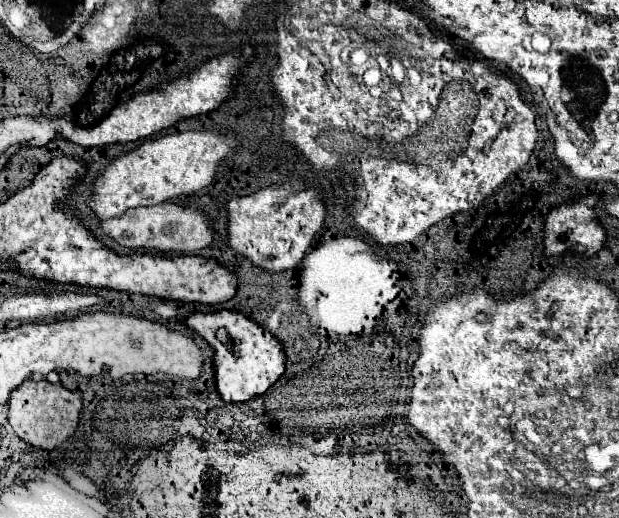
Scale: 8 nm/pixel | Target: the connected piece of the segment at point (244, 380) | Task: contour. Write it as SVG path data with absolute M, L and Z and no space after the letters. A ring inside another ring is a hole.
M221 310L213 314L191 314L185 320L187 326L197 330L213 348L215 348L215 376L217 376L217 392L225 402L249 402L257 396L263 396L285 372L285 350L283 344L257 322L249 320L247 316L231 310ZM225 328L233 336L233 346L239 352L235 358L223 342L217 340L217 330Z

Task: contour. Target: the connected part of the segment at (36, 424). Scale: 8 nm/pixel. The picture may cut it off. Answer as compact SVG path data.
M27 378L15 392L11 392L9 398L9 422L19 438L23 438L27 444L53 450L61 442L65 442L77 428L81 412L81 398L63 388L60 382L50 383L47 380L33 380Z

